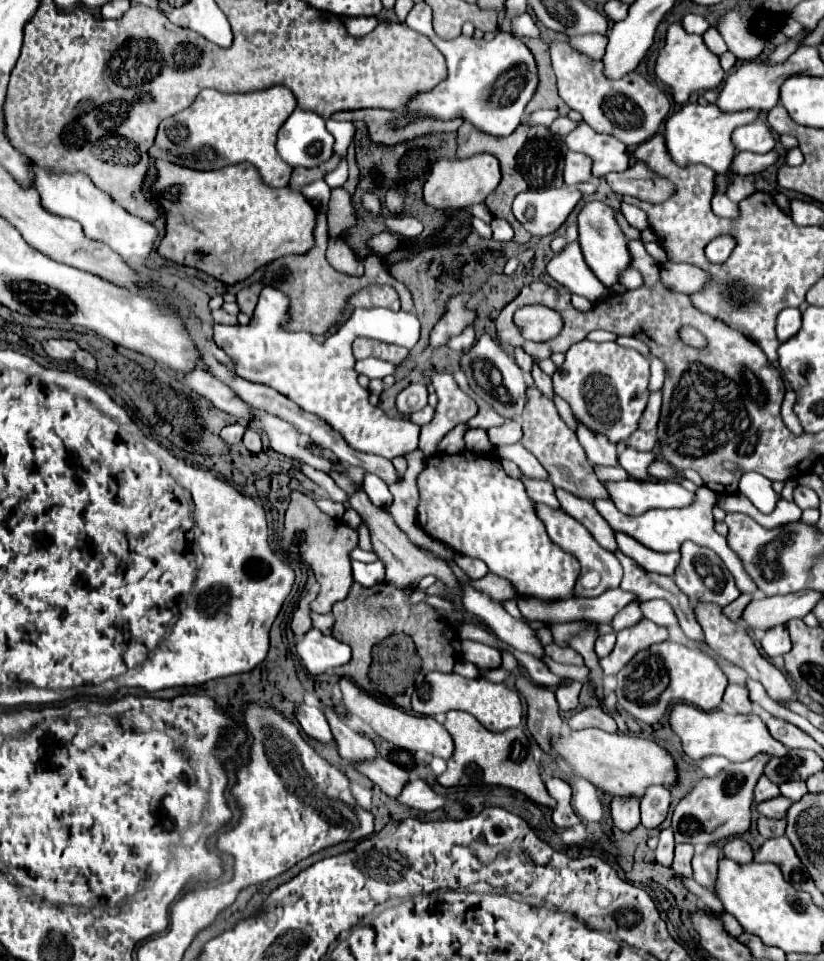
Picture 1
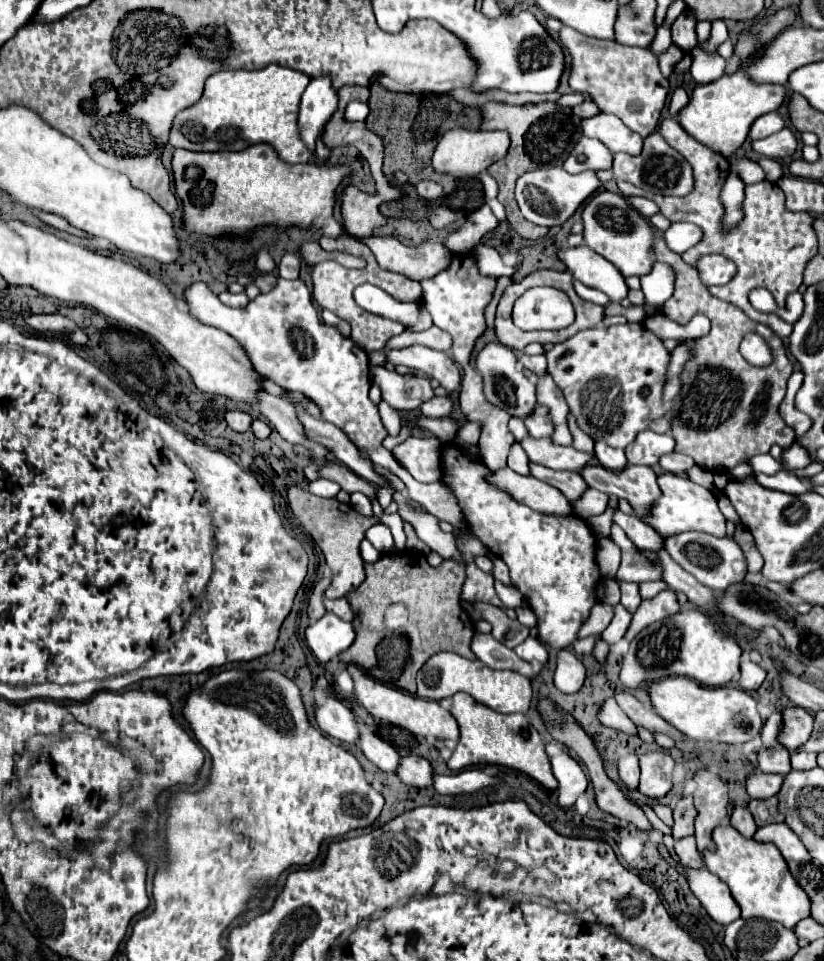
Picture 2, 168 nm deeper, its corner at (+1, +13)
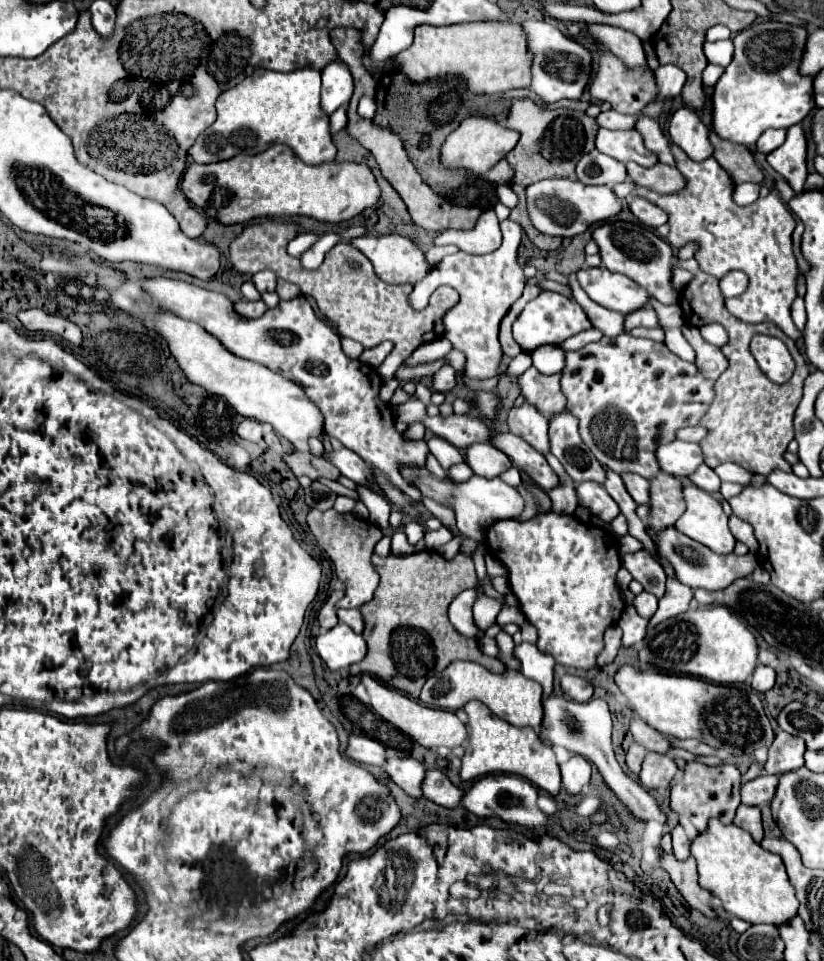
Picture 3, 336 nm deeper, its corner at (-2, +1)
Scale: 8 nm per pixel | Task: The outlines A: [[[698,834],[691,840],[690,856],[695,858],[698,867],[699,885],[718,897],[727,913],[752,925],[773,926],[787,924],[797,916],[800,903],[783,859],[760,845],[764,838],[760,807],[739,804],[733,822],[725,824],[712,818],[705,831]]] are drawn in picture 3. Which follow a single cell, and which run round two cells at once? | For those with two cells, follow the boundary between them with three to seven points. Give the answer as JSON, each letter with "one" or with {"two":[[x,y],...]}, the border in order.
{"A":{"two":[[731,822],[746,830],[759,843]]}}

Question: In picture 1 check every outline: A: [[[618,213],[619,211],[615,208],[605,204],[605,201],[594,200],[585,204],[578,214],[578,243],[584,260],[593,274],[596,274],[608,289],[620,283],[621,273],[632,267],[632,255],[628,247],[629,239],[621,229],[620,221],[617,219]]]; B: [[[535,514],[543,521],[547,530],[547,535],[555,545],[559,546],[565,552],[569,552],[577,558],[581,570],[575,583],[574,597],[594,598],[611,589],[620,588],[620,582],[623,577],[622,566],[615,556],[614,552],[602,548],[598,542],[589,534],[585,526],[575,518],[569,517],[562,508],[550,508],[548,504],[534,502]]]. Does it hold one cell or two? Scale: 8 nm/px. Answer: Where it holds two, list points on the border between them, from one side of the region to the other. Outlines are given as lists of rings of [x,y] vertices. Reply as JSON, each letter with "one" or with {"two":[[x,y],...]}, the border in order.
{"A":"one","B":"one"}

